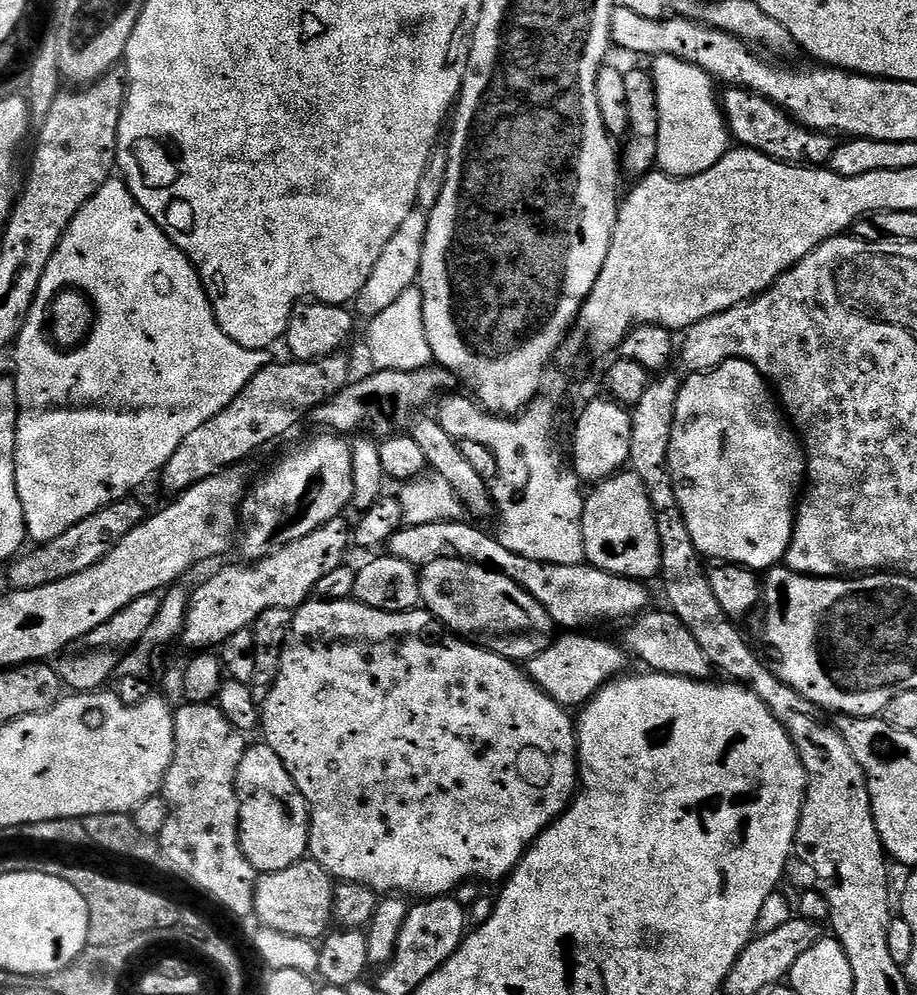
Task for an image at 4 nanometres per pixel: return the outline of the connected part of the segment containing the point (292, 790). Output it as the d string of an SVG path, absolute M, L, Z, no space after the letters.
M263 742L245 747L242 754L242 766L238 766L236 779L236 797L240 800L240 845L242 854L251 862L257 873L277 872L286 870L286 866L294 866L299 860L308 856L308 826L310 817L306 798L294 786L294 778L282 766L282 758L270 750L270 746Z

